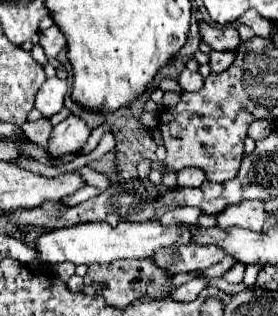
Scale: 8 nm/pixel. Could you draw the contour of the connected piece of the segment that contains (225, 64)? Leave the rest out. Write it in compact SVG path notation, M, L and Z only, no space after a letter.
M210 51L210 69L212 73L222 73L224 69L228 69L234 61L234 53L226 53L226 51Z

